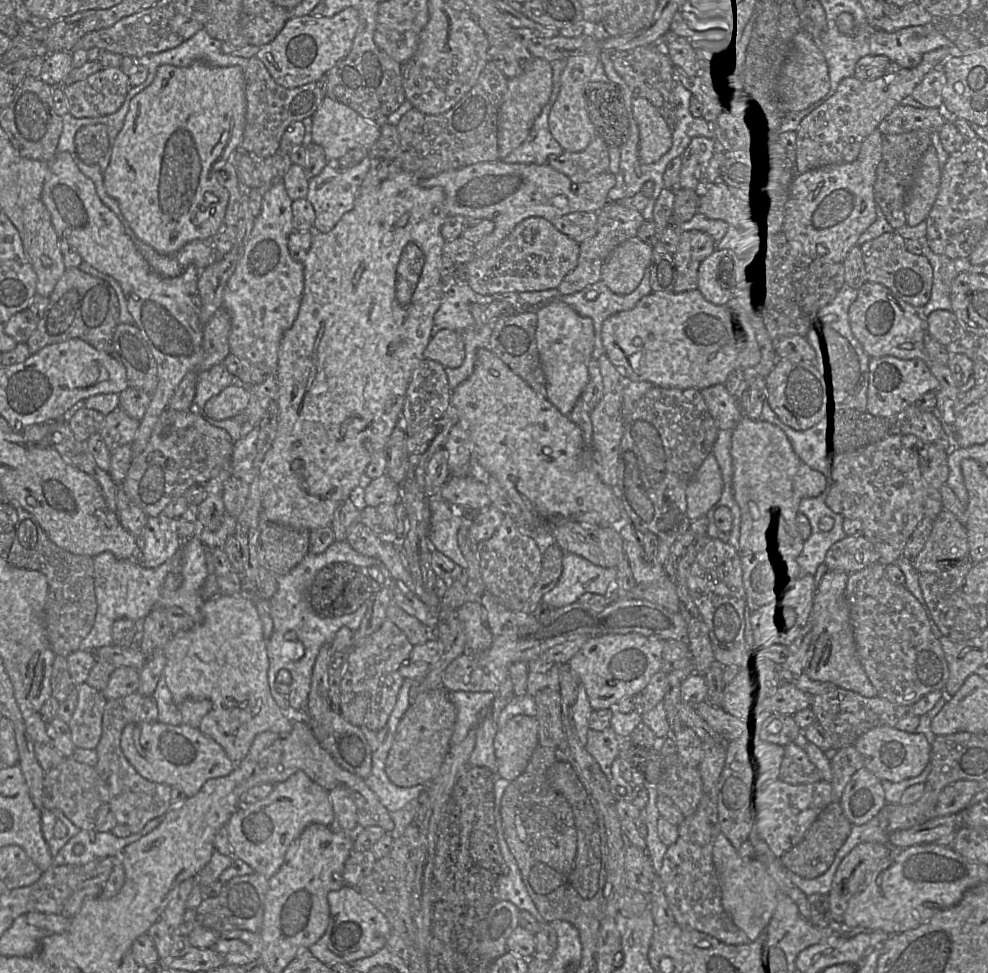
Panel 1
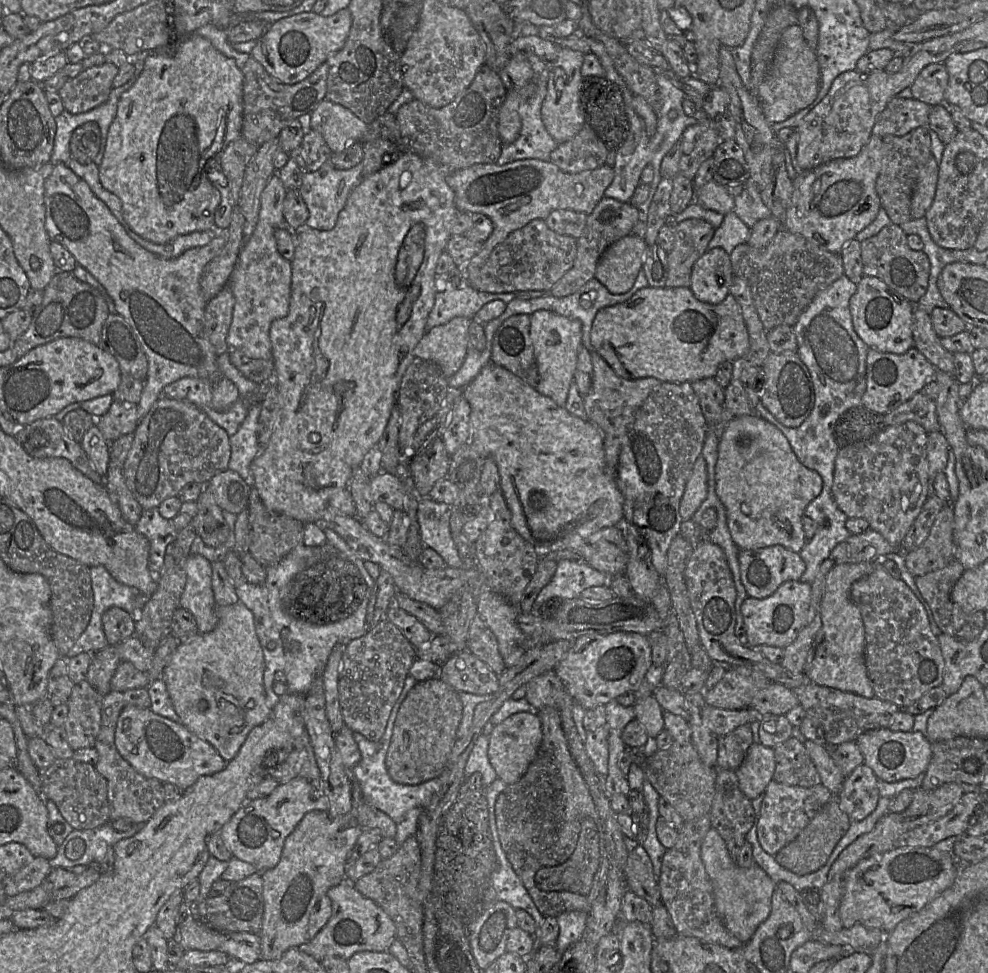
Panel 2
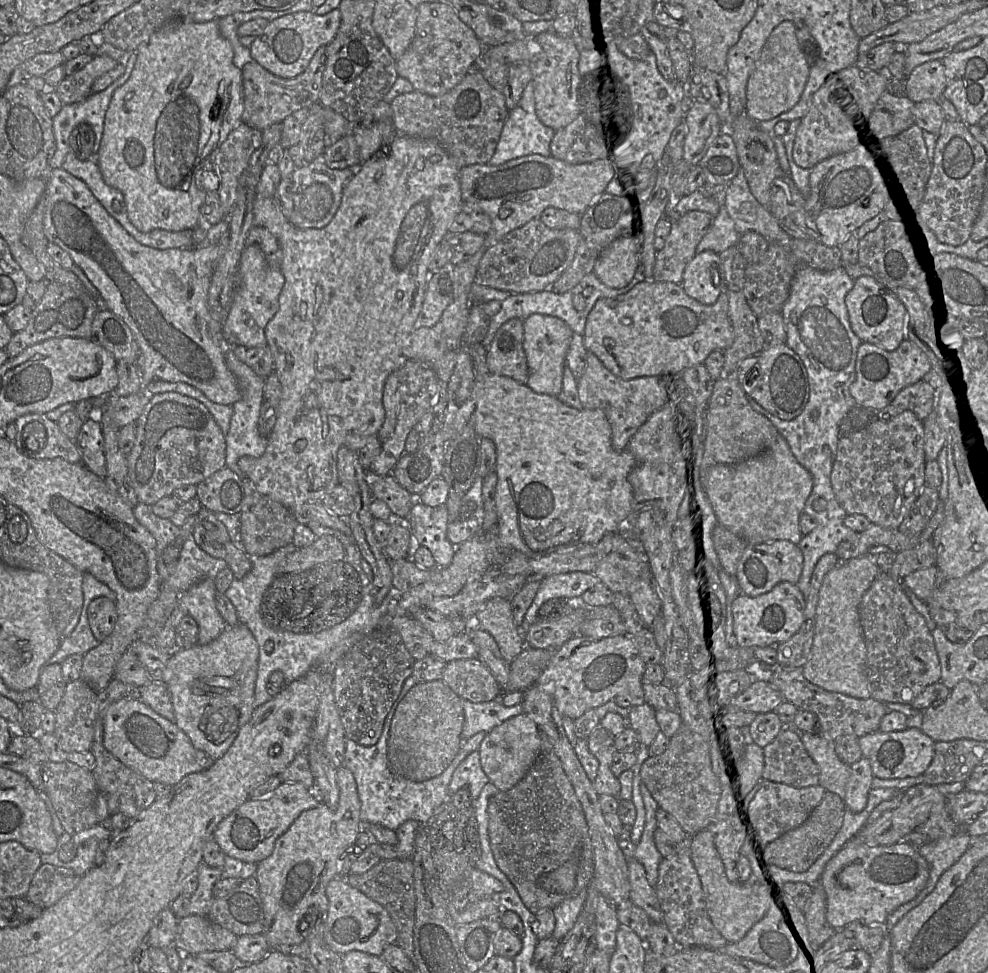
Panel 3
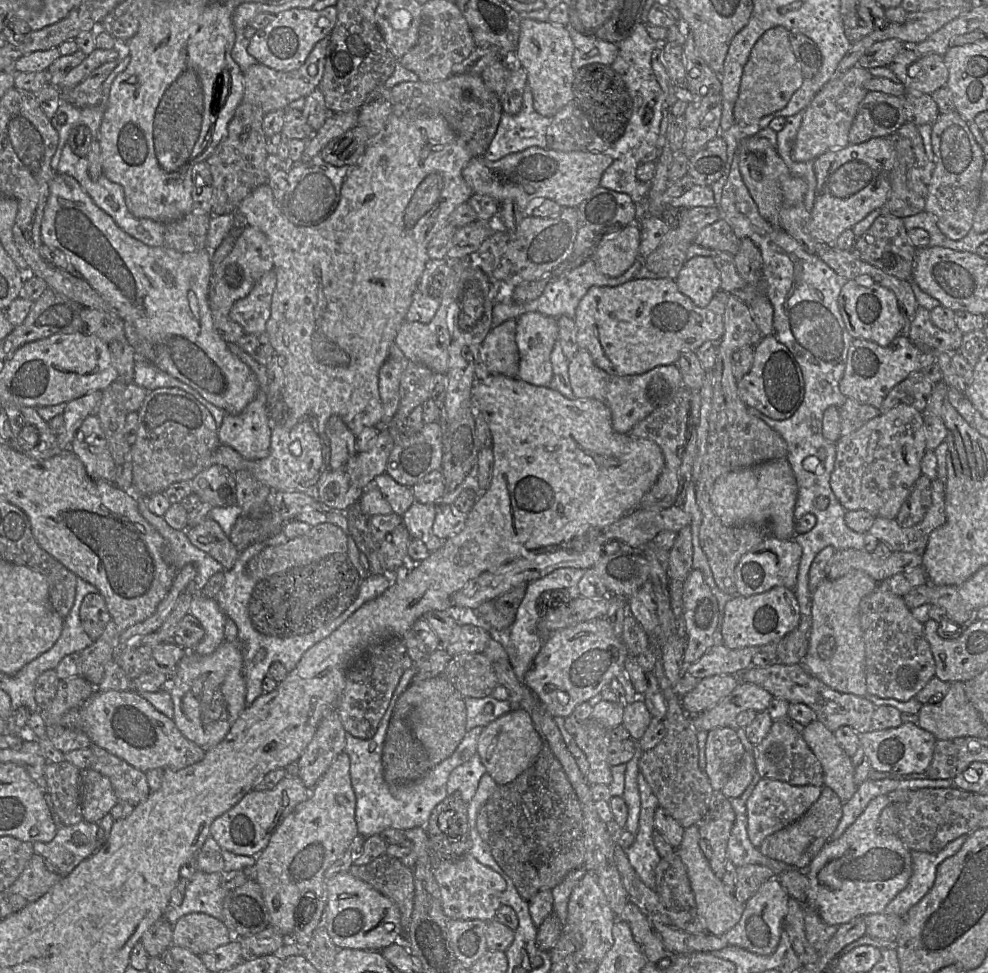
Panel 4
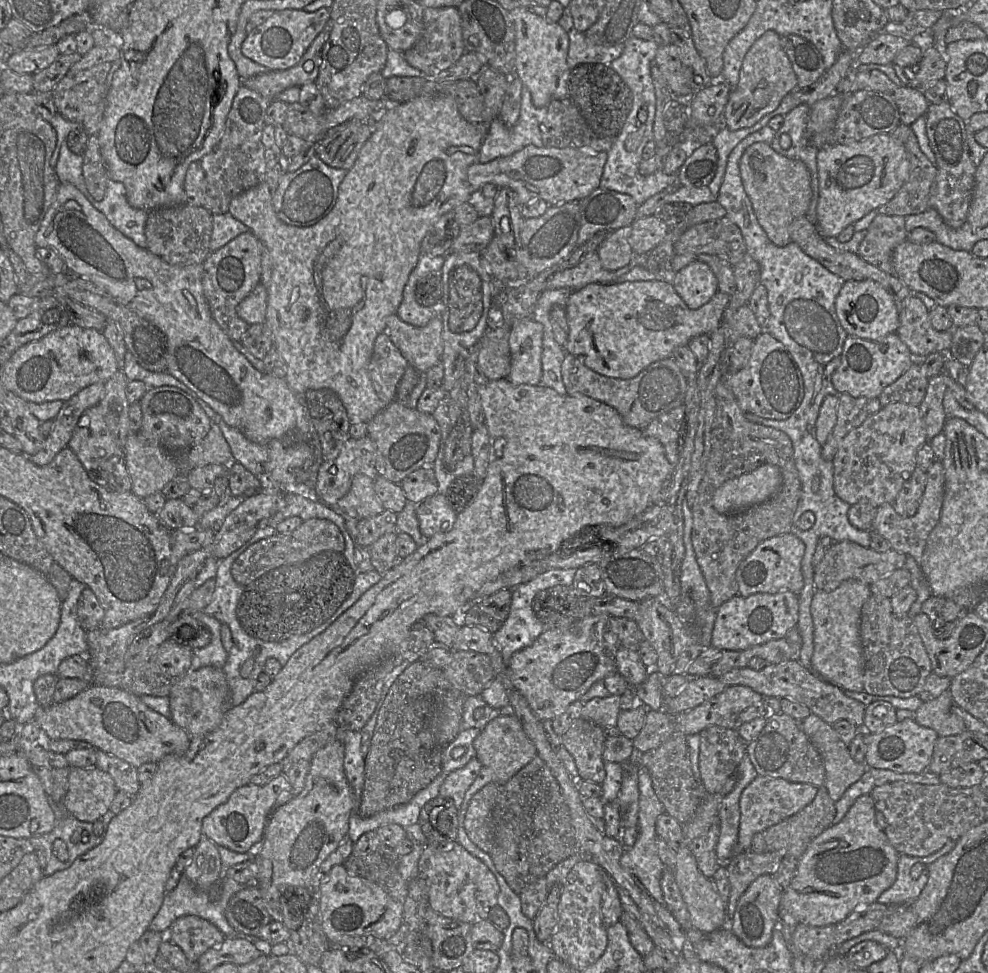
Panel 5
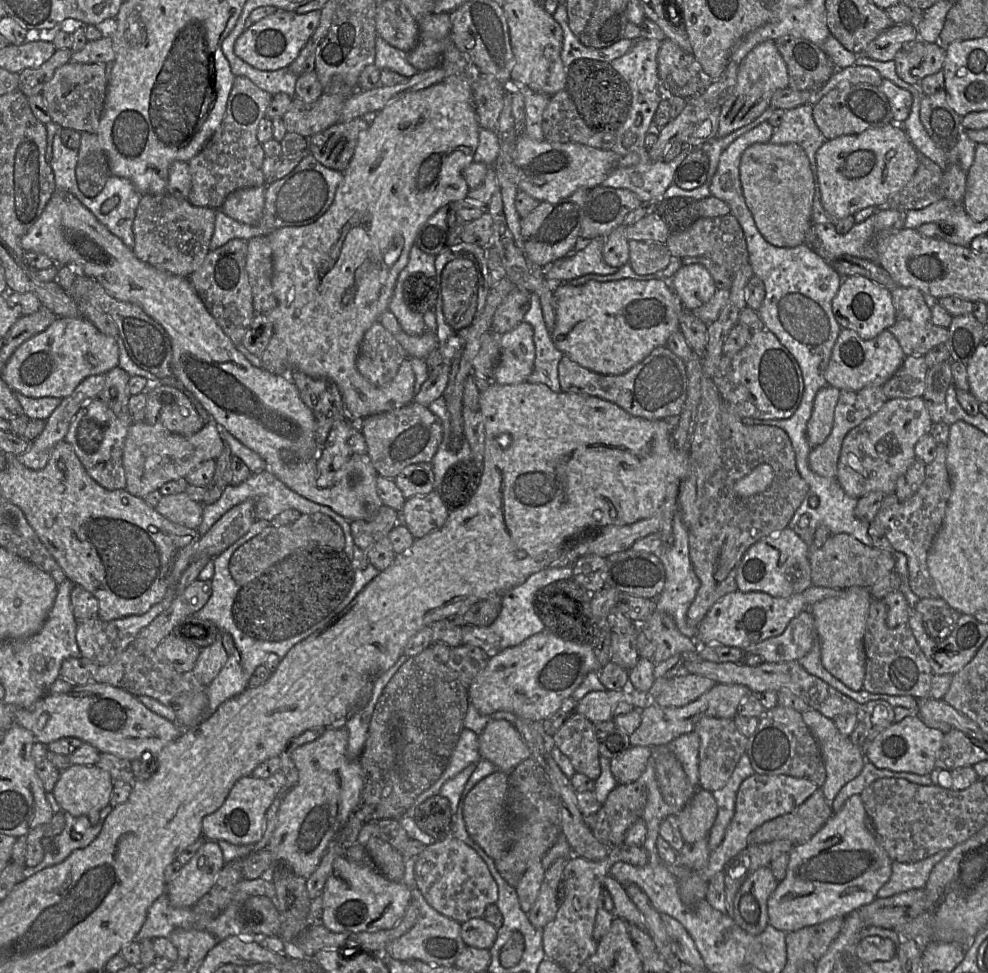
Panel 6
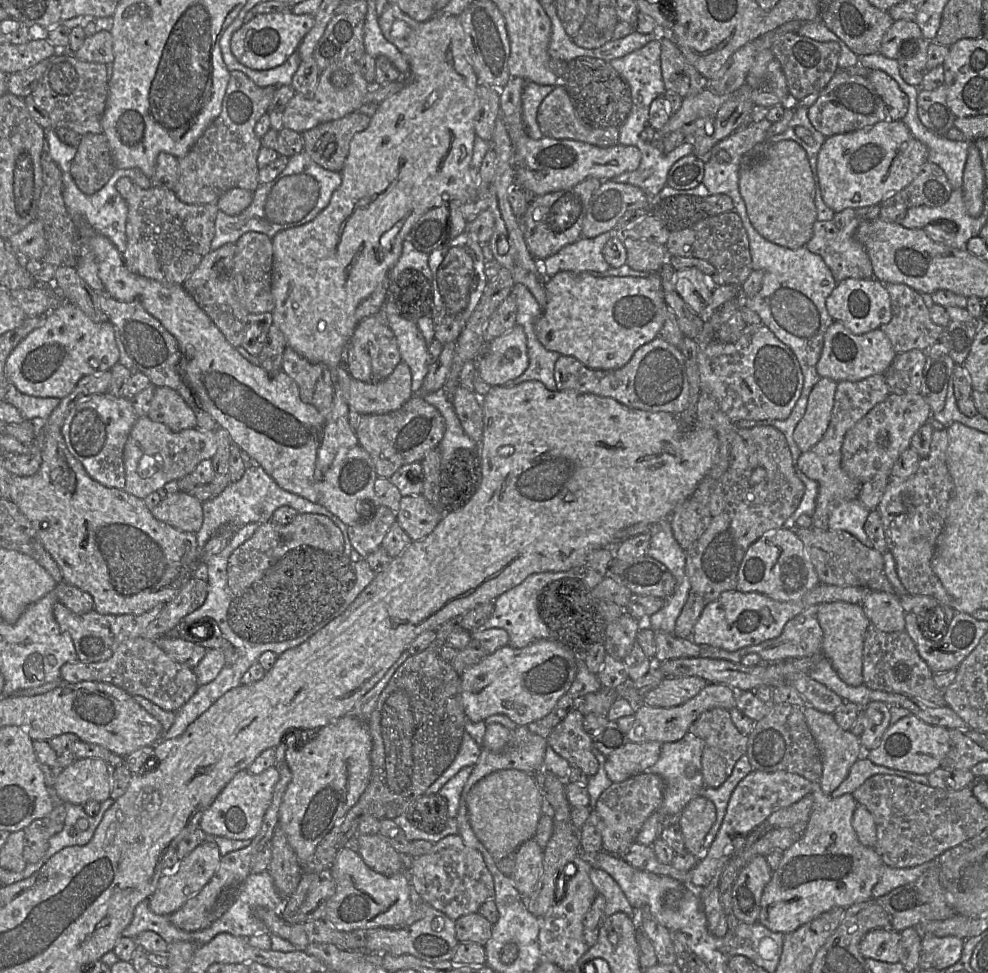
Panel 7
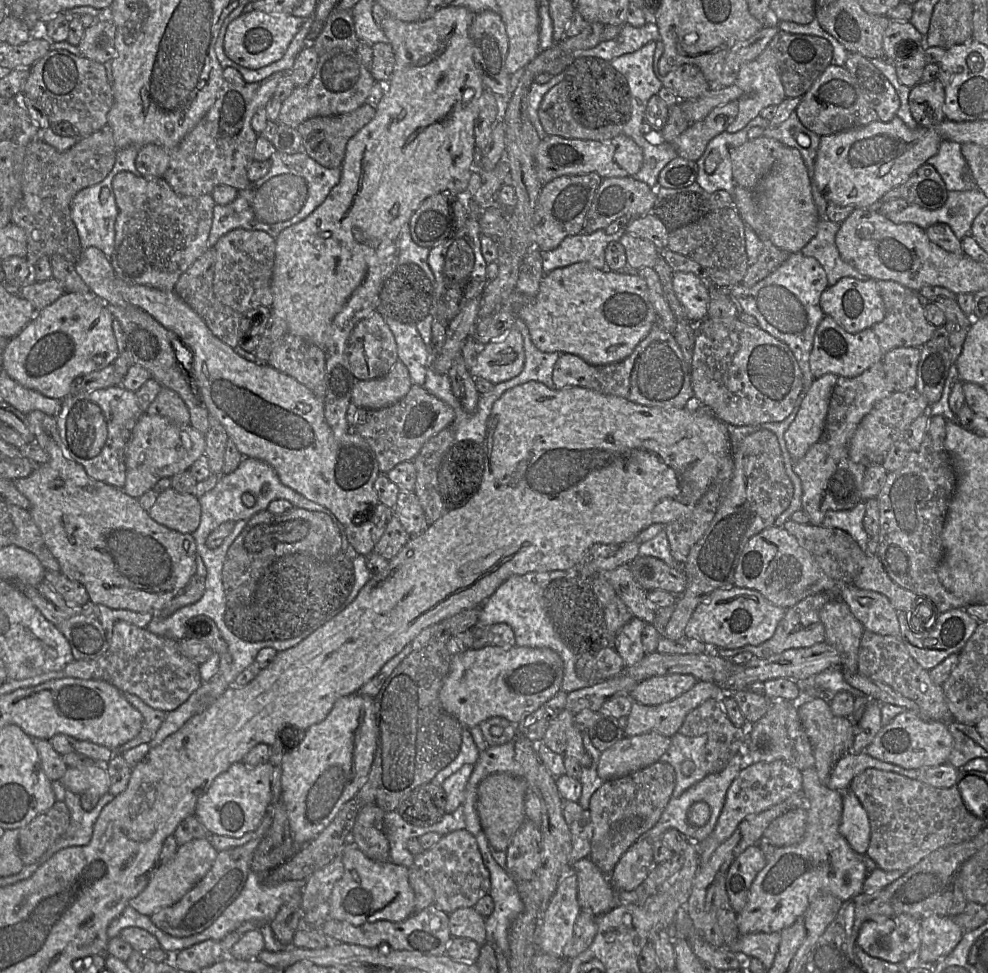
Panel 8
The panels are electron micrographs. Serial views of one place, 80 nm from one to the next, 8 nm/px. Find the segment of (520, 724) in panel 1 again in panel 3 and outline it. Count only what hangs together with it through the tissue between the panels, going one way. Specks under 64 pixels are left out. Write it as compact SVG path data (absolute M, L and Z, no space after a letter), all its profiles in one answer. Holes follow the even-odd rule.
M524 712L514 715L486 732L478 752L481 767L499 791L508 790L519 782L533 764L541 744L536 723Z

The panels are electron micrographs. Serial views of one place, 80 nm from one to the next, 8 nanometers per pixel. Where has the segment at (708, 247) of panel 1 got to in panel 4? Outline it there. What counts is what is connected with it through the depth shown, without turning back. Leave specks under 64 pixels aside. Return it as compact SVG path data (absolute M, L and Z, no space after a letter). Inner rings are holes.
M718 206L695 207L685 211L677 228L671 229L660 245L645 260L645 266L657 278L676 280L687 261L686 253L699 232L722 219Z

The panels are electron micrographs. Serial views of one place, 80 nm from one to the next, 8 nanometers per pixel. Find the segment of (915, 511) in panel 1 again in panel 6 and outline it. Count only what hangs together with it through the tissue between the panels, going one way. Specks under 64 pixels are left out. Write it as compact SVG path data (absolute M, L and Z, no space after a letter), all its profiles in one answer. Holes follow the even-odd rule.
M922 397L887 400L876 413L851 429L845 436L841 446L836 475L836 480L841 488L847 495L856 499L872 491L880 491L884 495L895 493L897 479L906 472L916 459L915 444L923 435L930 432L932 424Z

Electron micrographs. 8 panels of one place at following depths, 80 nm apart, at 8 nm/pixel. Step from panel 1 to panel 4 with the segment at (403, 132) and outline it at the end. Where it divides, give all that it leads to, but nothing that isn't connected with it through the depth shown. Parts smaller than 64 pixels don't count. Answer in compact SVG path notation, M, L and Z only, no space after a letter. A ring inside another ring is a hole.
M451 75L442 81L401 82L391 89L392 113L427 112L442 116L474 157L483 157L493 140L503 114L500 97L488 89L481 75Z

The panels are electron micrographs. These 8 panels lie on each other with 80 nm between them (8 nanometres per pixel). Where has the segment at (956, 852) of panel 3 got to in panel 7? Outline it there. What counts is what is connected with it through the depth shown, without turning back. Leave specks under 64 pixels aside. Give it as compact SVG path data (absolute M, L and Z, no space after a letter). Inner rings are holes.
M937 858L914 867L907 868L893 868L884 865L879 881L872 889L872 898L880 898L898 887L916 881L926 870L934 865L937 865Z

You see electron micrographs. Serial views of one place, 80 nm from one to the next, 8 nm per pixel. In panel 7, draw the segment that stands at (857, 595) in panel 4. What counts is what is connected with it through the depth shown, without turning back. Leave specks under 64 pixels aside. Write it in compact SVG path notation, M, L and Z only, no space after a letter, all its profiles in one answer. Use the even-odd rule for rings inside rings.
M843 601L822 603L818 606L817 620L823 632L822 653L830 661L839 677L850 686L863 682L863 644L870 623L861 604Z

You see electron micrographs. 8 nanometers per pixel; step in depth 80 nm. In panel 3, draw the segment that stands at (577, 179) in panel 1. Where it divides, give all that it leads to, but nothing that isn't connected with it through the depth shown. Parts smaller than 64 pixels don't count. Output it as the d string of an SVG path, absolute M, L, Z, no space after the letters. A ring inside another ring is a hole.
M583 114L570 124L555 131L550 144L551 156L577 165L612 157L613 149L595 132Z

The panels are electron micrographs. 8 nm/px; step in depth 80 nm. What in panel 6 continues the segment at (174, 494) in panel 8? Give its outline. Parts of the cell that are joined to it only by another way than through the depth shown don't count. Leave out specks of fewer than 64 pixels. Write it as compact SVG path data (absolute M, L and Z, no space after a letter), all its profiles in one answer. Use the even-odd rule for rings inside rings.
M186 491L163 496L155 509L171 522L190 529L197 529L202 522L203 503L192 500Z

